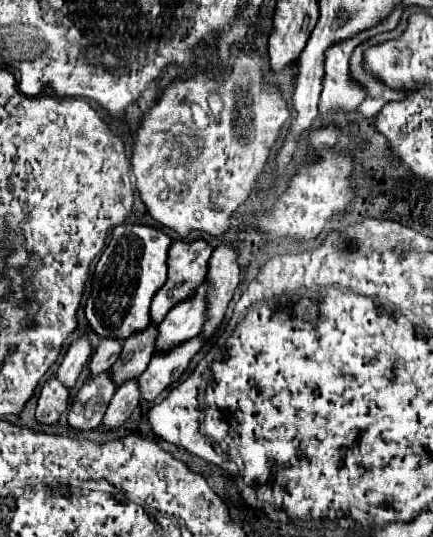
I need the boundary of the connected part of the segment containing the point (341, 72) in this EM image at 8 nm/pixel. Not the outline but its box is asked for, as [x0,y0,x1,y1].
[319,17,399,119]

